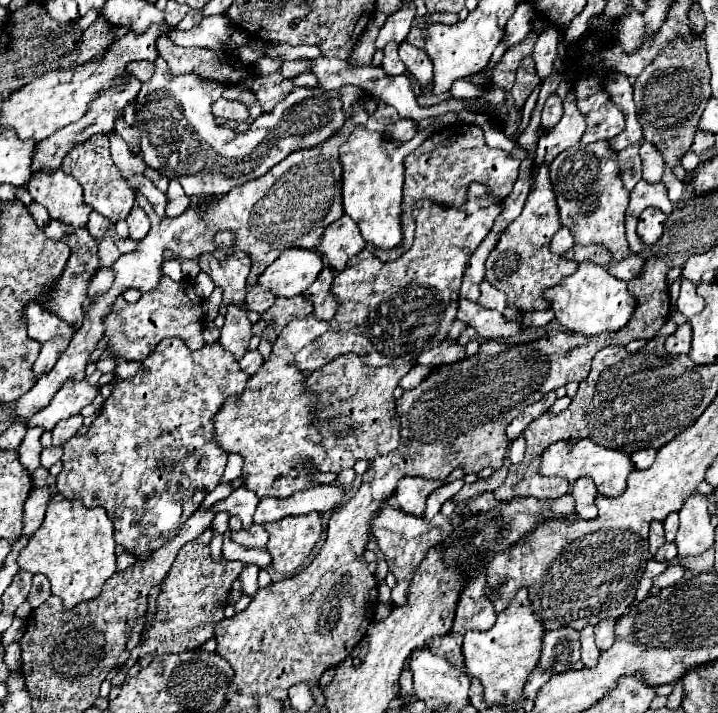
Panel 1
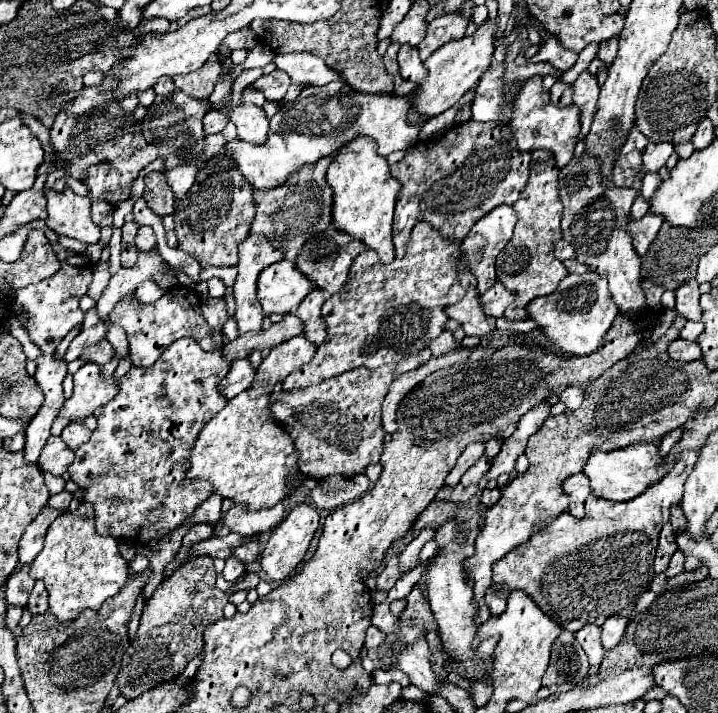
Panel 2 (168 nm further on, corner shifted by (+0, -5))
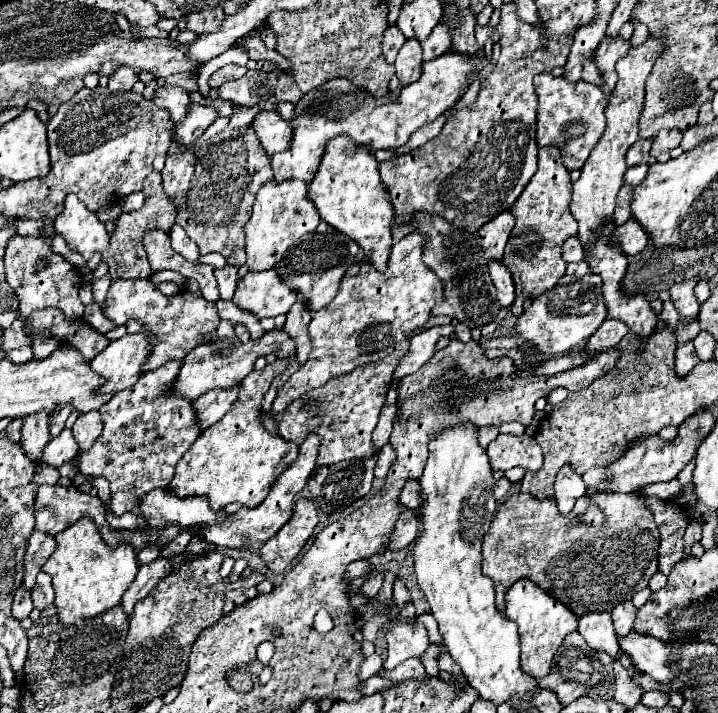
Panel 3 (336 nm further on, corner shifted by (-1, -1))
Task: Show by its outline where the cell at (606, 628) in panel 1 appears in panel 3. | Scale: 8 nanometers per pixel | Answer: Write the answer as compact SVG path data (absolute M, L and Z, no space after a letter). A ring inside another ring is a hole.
M623 602L623 604L617 604L617 606L613 608L611 618L613 618L613 628L615 628L617 638L627 636L627 634L631 632L635 614L637 614L637 608L633 606L633 602Z

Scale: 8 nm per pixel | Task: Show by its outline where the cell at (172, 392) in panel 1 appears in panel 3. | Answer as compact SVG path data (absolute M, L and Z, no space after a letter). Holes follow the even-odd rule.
M183 358L171 360L153 372L143 372L137 384L133 384L123 392L117 392L107 404L103 404L103 408L99 408L101 420L105 424L103 434L99 436L99 440L95 440L91 450L79 452L77 456L79 472L83 476L103 476L111 482L111 512L115 516L121 516L125 512L133 512L139 516L141 496L145 496L157 486L165 486L165 490L169 490L169 482L173 480L175 464L179 462L181 452L185 452L201 434L197 410L193 408L195 400L187 400L171 392L175 384L175 376L179 374L181 366L183 366Z

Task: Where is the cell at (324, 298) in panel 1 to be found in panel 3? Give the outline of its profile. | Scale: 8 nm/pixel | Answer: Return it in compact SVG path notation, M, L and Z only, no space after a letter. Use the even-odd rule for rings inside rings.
M299 300L291 306L291 310L287 312L287 322L283 326L283 330L289 332L289 336L295 338L297 342L297 360L299 364L305 364L305 360L311 354L311 338L309 338L309 322L311 322L311 310Z

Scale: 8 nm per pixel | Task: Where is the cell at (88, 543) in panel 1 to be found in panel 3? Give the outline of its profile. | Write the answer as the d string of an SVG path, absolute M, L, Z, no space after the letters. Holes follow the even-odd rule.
M89 516L71 524L71 528L59 532L55 536L55 552L43 564L43 572L53 578L55 588L55 606L59 610L59 620L63 626L71 626L81 618L93 618L103 614L105 610L117 606L121 596L135 580L139 572L137 552L133 546L119 544L119 548L111 548L103 542L97 526Z

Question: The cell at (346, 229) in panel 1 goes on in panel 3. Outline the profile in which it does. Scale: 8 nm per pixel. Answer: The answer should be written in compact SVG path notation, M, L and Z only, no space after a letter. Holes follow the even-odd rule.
M321 222L319 228L303 238L299 238L289 250L287 256L283 256L283 260L279 264L275 264L279 276L283 278L283 282L297 290L303 298L303 302L311 308L311 310L319 310L325 308L333 296L339 292L341 288L341 280L347 272L347 268L355 262L361 262L363 250L359 248L359 244L351 238L347 238L345 234L341 234L339 230L331 228L327 222Z

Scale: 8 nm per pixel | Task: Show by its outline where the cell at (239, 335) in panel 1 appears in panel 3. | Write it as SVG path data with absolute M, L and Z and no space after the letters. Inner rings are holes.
M285 180L281 184L269 182L265 184L255 198L253 214L249 222L245 224L245 252L247 252L247 266L251 272L267 270L275 266L285 254L285 250L299 240L301 236L313 232L317 224L321 222L321 216L307 200L307 184L301 180Z

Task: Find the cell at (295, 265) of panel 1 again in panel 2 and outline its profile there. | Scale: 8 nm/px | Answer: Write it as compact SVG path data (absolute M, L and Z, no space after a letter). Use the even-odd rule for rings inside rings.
M290 260L270 264L258 276L258 300L266 316L294 312L310 290L310 280L298 276Z

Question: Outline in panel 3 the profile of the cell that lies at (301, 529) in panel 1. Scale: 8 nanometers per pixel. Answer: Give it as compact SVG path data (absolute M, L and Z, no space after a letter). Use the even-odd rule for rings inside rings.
M299 498L291 520L261 546L261 558L267 564L267 568L275 574L285 572L285 568L295 560L295 556L301 552L301 548L313 534L317 522L319 516L315 502Z

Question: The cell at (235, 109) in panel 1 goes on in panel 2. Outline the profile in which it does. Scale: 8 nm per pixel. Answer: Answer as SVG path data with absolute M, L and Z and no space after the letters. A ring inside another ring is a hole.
M242 104L232 110L230 120L238 128L238 138L252 142L252 144L264 144L270 130L270 120L258 106Z

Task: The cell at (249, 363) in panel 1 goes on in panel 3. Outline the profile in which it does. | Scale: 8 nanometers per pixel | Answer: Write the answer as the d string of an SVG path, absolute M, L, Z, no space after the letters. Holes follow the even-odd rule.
M235 384L231 388L213 388L211 392L205 392L197 402L195 402L195 410L197 410L197 418L199 426L205 430L211 424L215 424L219 418L223 418L223 414L231 408L231 404L235 404L237 396L239 396L239 388L241 384Z

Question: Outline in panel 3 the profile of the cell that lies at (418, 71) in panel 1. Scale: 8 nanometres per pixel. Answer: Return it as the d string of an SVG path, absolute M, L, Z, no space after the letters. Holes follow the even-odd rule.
M409 38L403 48L399 50L397 54L397 60L395 60L395 74L397 78L401 80L403 86L411 84L411 82L417 82L421 78L421 46L419 46L419 40L415 38Z

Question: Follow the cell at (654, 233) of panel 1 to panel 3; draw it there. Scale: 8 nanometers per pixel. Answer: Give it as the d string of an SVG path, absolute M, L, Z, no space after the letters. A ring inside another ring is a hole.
M629 218L623 226L617 226L613 240L615 240L615 244L621 246L621 250L625 254L631 256L631 254L641 252L647 246L649 234L645 232L645 228L635 218Z

